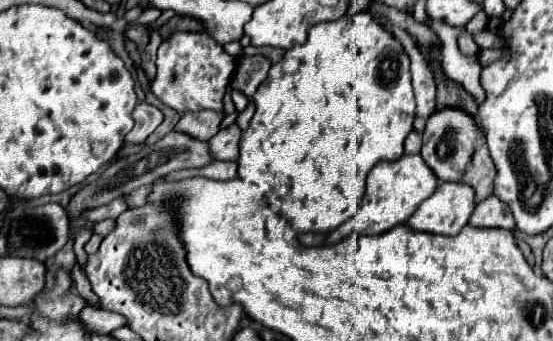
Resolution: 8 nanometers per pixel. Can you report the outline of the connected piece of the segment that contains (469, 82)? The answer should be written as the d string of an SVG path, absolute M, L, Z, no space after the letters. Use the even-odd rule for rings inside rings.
M432 21L428 27L438 33L438 39L442 41L442 67L446 75L464 85L464 89L476 97L476 103L482 103L484 89L480 85L480 63L462 55L458 49L458 37L464 33L464 27L450 27L440 21Z

